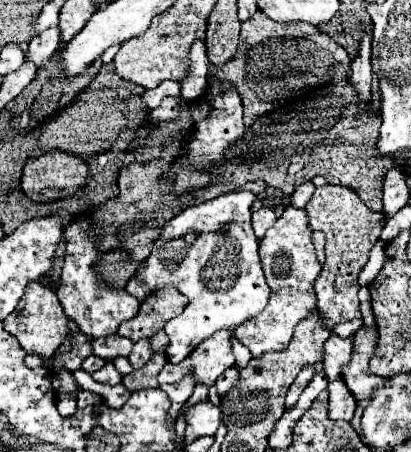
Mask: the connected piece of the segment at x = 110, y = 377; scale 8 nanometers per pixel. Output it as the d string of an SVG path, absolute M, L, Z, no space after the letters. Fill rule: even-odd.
M108 361L100 371L92 373L92 379L98 381L98 383L108 383L108 385L118 385L118 383L122 383L122 375L116 371L116 367L114 367L112 361Z

